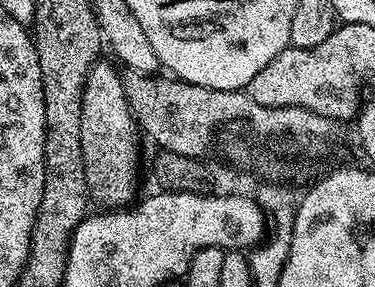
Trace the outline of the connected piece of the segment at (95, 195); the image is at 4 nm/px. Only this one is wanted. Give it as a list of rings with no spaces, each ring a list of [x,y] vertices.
[[[105,58],[98,59],[87,74],[87,82],[83,86],[79,138],[83,150],[85,191],[88,199],[106,209],[121,210],[134,203],[133,195],[137,192],[139,129],[129,110],[122,73],[117,73],[118,65],[113,64],[108,64]]]

